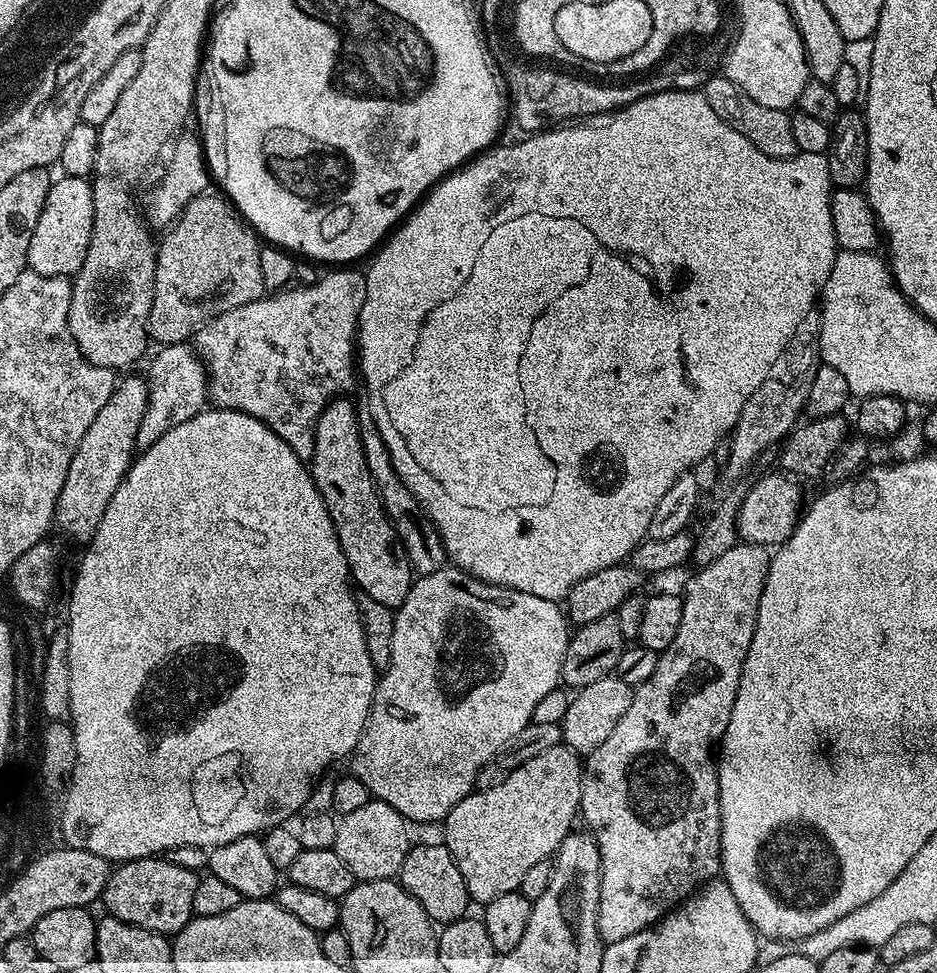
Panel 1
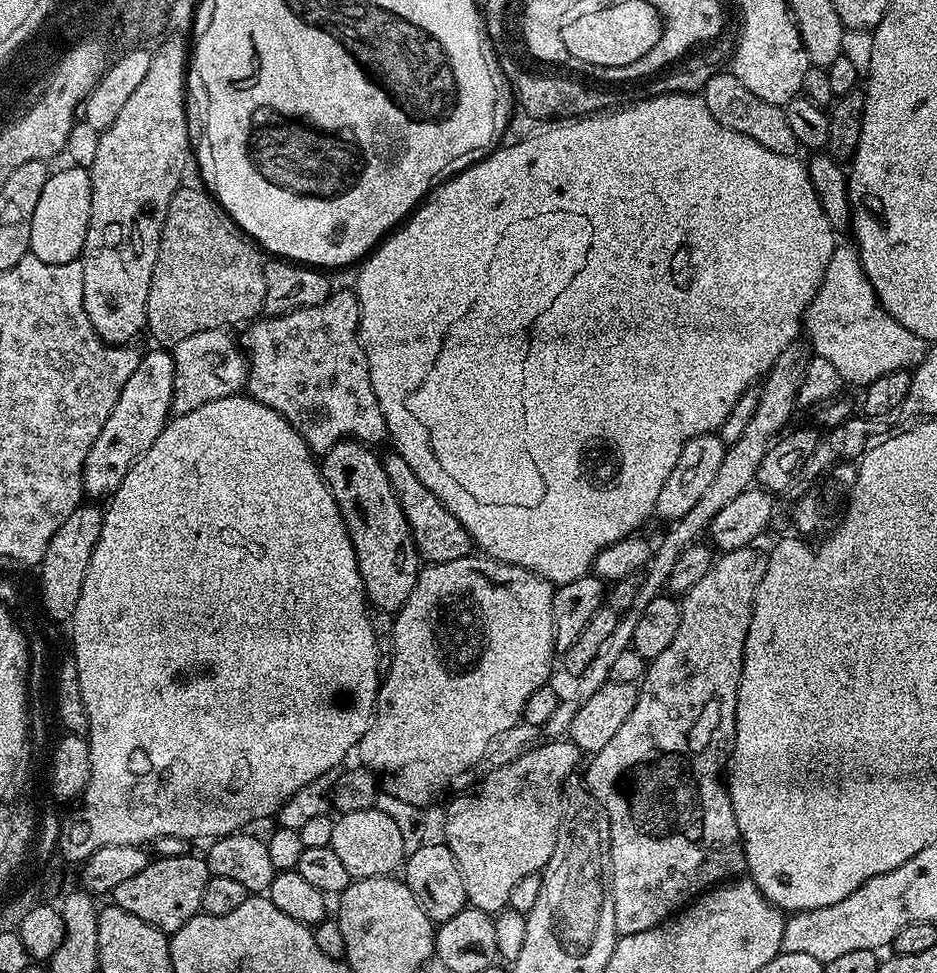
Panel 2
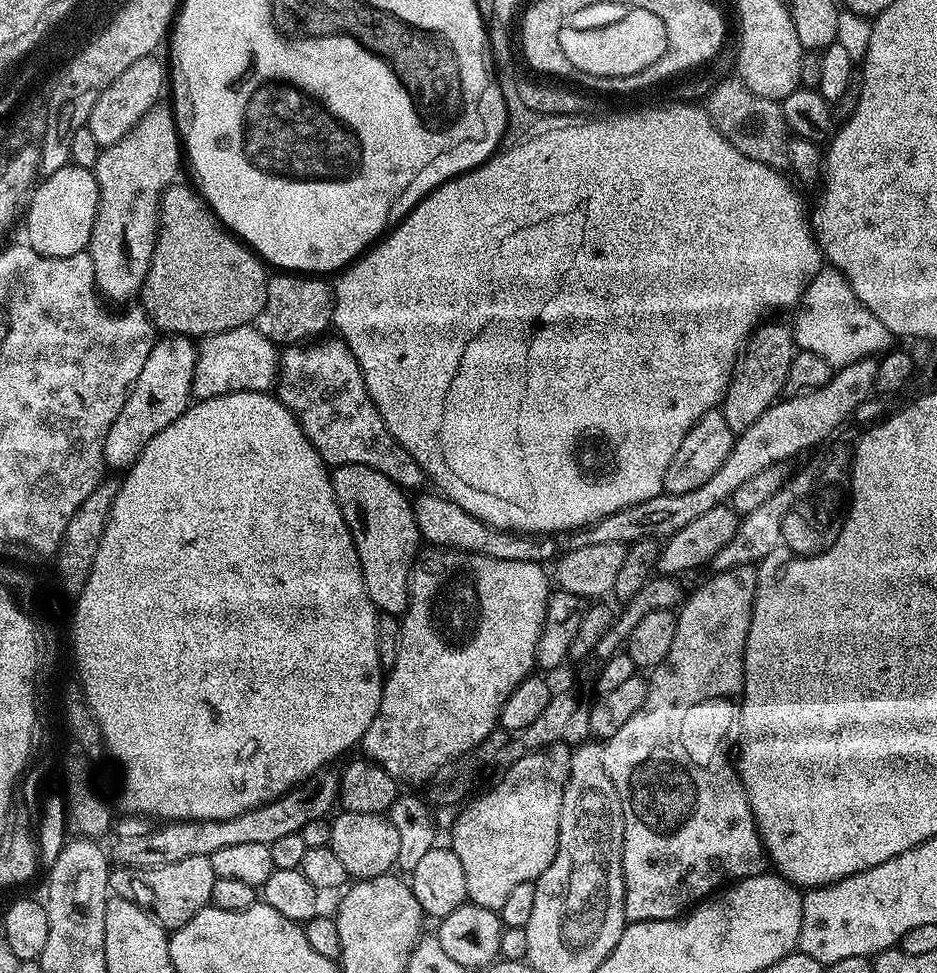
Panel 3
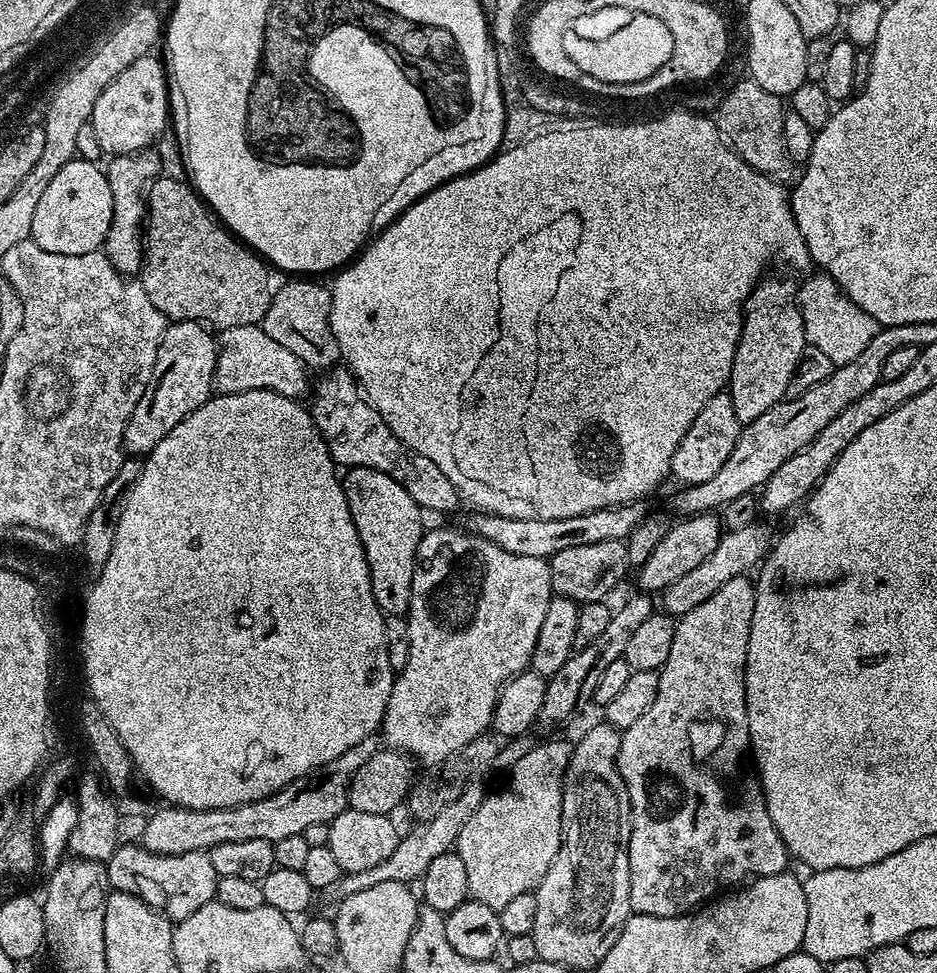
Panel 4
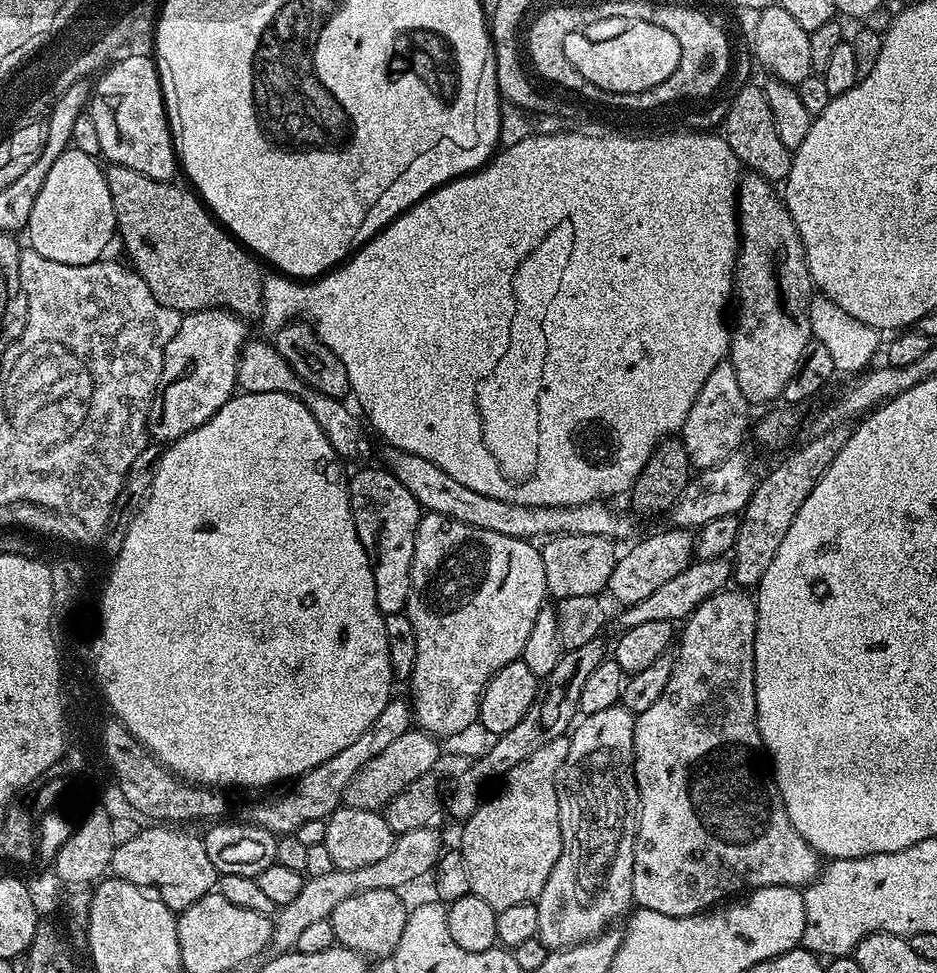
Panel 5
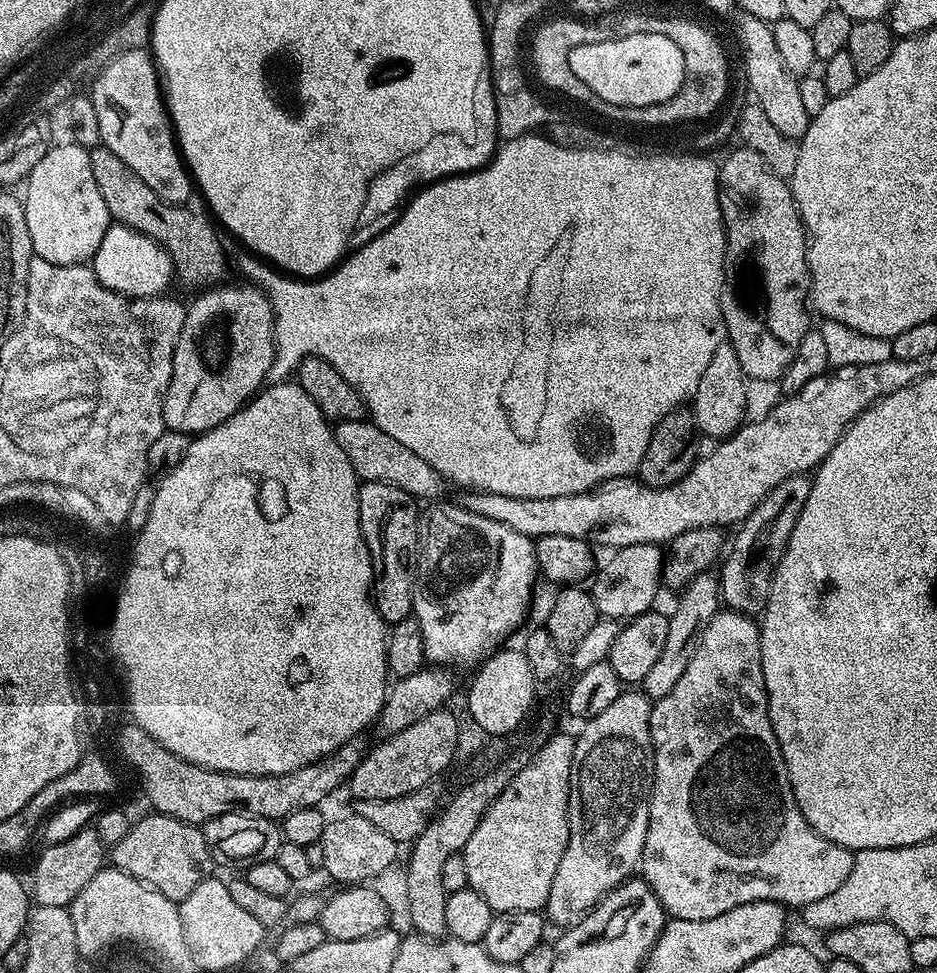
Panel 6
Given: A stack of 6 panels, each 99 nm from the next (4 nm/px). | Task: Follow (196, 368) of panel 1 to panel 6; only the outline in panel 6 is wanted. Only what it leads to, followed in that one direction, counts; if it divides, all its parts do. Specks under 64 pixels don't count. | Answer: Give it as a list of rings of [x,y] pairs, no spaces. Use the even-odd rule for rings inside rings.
[[[371,419],[341,420],[335,425],[334,431],[338,446],[342,446],[342,454],[346,454],[350,466],[361,481],[389,484],[420,502],[436,502],[443,497],[440,495],[444,492],[446,481],[438,470],[422,462],[414,450],[406,450],[402,442],[394,442],[394,438],[373,424]]]

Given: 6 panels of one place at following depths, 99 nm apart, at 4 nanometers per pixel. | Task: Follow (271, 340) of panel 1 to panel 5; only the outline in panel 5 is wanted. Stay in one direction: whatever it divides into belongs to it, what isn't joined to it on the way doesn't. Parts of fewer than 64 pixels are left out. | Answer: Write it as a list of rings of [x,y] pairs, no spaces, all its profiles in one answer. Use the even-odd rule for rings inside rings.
[[[389,447],[387,471],[414,494],[424,512],[442,514],[446,518],[454,518],[458,522],[466,522],[466,526],[478,526],[478,530],[494,530],[494,534],[506,534],[519,540],[539,541],[541,538],[551,538],[566,535],[600,535],[619,538],[627,530],[628,524],[604,502],[594,504],[579,504],[569,508],[531,508],[514,502],[502,502],[500,498],[490,498],[490,494],[478,494],[478,490],[470,490],[470,486],[462,486],[446,470],[434,466],[426,458],[418,458],[418,454],[403,452]]]

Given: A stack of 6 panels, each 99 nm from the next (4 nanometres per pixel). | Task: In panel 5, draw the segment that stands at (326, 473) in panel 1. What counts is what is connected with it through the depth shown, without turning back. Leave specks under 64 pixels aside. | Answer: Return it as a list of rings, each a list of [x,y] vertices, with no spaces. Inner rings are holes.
[[[364,468],[361,472],[352,472],[348,482],[348,497],[350,510],[354,518],[354,526],[358,530],[358,538],[372,560],[372,573],[376,587],[376,601],[385,616],[404,612],[408,606],[408,591],[412,585],[412,559],[414,558],[414,542],[418,522],[422,515],[420,503],[398,482],[398,478],[391,472],[380,468]]]

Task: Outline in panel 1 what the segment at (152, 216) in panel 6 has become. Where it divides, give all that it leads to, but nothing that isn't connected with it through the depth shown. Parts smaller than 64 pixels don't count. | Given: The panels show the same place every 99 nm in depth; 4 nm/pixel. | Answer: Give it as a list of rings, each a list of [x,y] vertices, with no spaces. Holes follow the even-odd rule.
[[[205,194],[196,196],[189,204],[181,210],[177,220],[173,220],[170,227],[159,237],[156,250],[156,269],[154,270],[154,302],[150,306],[150,318],[148,319],[148,335],[157,345],[183,344],[201,328],[207,320],[213,320],[218,314],[226,314],[226,310],[234,310],[234,306],[246,306],[246,302],[254,302],[265,295],[264,283],[262,282],[262,262],[260,261],[261,241],[251,224],[236,211],[235,207],[223,195]]]

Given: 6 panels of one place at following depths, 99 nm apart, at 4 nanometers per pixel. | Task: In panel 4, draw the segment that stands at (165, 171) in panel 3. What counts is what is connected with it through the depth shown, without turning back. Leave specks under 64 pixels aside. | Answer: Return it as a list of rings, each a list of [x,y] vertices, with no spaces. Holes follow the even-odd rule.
[[[155,151],[131,152],[128,156],[111,157],[106,164],[110,194],[113,198],[110,230],[104,238],[102,250],[114,270],[129,278],[139,273],[144,263],[144,233],[146,231],[146,186],[161,175],[160,160]]]

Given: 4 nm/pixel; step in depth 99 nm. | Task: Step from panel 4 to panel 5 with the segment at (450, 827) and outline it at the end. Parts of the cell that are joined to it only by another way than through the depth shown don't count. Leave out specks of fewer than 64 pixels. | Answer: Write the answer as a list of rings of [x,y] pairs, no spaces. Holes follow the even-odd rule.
[[[429,826],[399,833],[388,853],[378,862],[370,862],[370,866],[357,866],[355,870],[333,868],[330,874],[308,876],[297,897],[275,913],[272,920],[272,937],[266,949],[267,955],[280,956],[284,952],[293,951],[298,937],[306,931],[306,926],[329,919],[333,910],[345,898],[354,898],[354,894],[366,894],[366,890],[390,890],[391,888],[404,890],[407,884],[414,883],[419,876],[427,877],[435,869],[442,851],[440,836],[434,829],[435,827]]]

